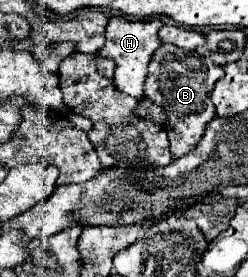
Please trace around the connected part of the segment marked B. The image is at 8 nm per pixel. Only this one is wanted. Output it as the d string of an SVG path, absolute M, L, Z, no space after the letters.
M164 43L152 57L148 79L144 85L144 95L154 103L162 105L168 113L168 139L172 157L184 157L190 153L204 135L204 127L208 121L216 117L216 107L210 101L210 93L214 83L224 75L224 69L216 65L210 57L200 57L194 51L184 51L176 45Z

